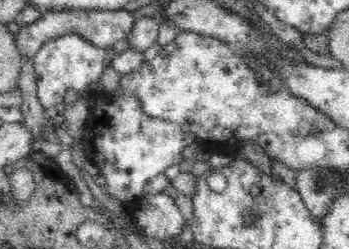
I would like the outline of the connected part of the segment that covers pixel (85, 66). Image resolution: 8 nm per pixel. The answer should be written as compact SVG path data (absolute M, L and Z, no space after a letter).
M65 34L45 42L34 56L37 96L41 106L47 110L48 106L63 102L65 92L71 87L77 92L85 90L88 84L97 80L104 68L105 48L93 46L78 34Z

